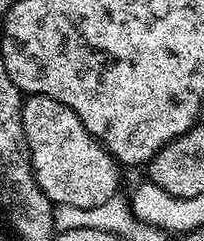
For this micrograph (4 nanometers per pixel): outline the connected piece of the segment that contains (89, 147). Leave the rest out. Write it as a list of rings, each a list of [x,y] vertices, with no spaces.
[[[31,94],[22,103],[22,123],[34,179],[51,202],[59,206],[72,204],[72,208],[96,208],[96,204],[104,204],[119,193],[120,163],[90,135],[72,108],[52,100],[52,96]]]

